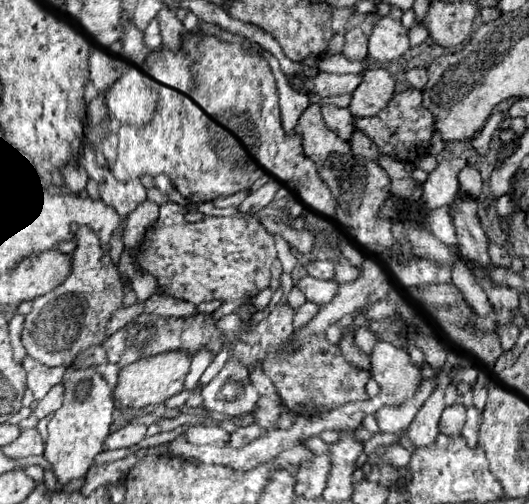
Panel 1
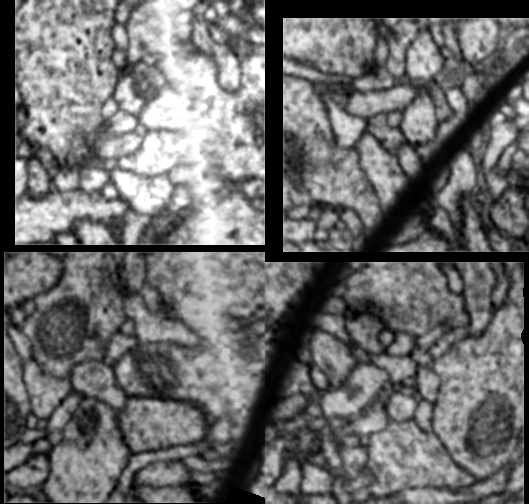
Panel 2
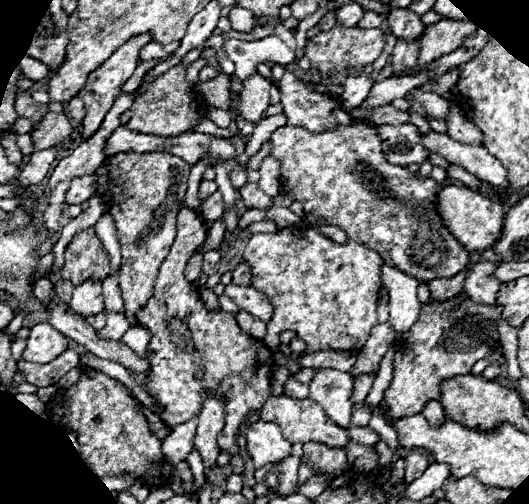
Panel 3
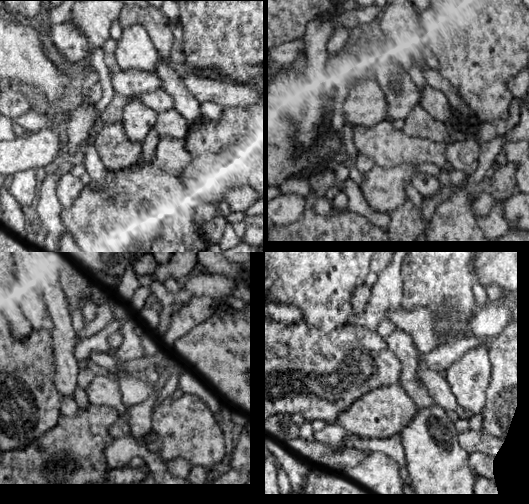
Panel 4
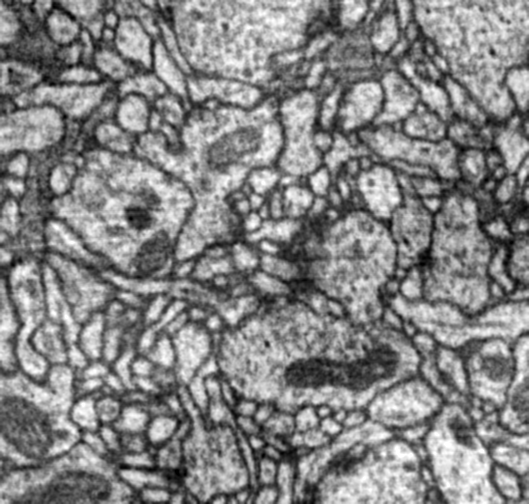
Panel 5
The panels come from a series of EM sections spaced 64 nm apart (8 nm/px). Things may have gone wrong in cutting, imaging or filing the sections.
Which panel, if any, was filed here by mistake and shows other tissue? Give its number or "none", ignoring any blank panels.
none

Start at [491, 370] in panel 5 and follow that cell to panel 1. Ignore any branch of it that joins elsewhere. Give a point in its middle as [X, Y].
[42, 379]

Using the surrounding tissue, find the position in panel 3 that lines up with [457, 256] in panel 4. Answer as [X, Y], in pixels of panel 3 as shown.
[436, 383]

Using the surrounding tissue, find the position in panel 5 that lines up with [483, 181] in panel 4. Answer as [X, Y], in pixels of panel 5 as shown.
[487, 189]

